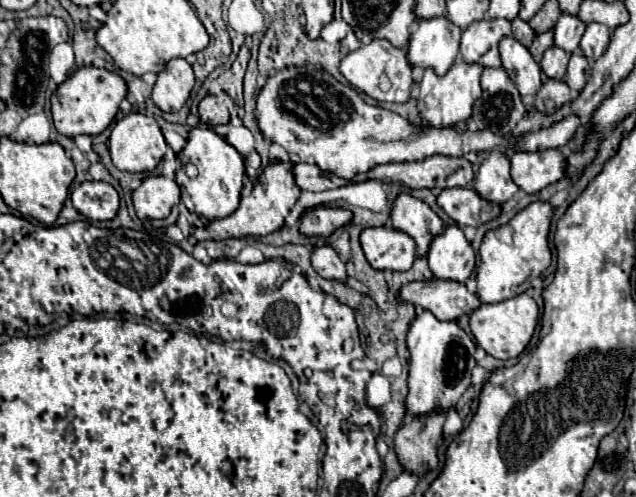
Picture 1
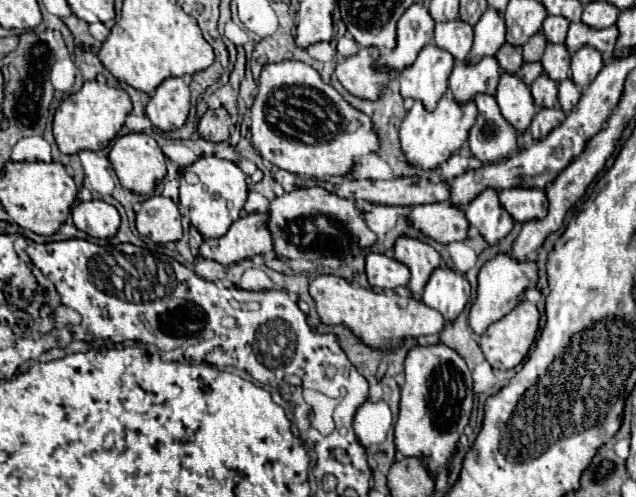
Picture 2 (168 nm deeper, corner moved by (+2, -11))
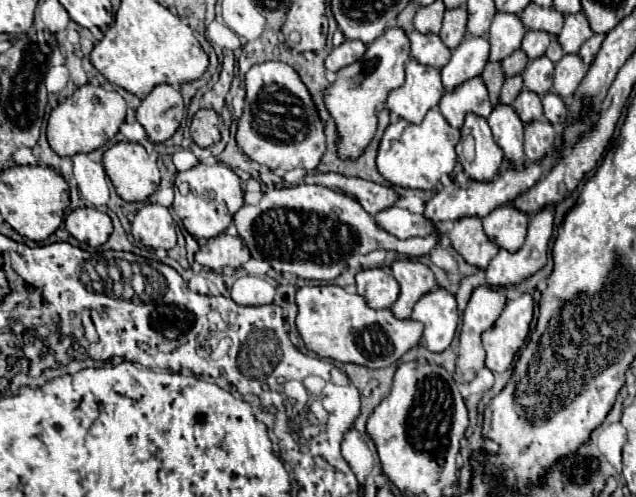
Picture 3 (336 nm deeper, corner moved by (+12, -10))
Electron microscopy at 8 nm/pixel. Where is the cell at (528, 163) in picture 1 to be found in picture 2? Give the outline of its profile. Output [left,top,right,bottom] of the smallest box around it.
[500,188,548,222]

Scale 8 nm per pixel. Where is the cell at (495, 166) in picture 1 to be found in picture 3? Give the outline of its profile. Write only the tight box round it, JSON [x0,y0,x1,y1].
[450,215,498,267]

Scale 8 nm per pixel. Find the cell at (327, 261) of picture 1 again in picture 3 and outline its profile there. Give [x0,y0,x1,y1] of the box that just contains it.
[296,285,424,369]

